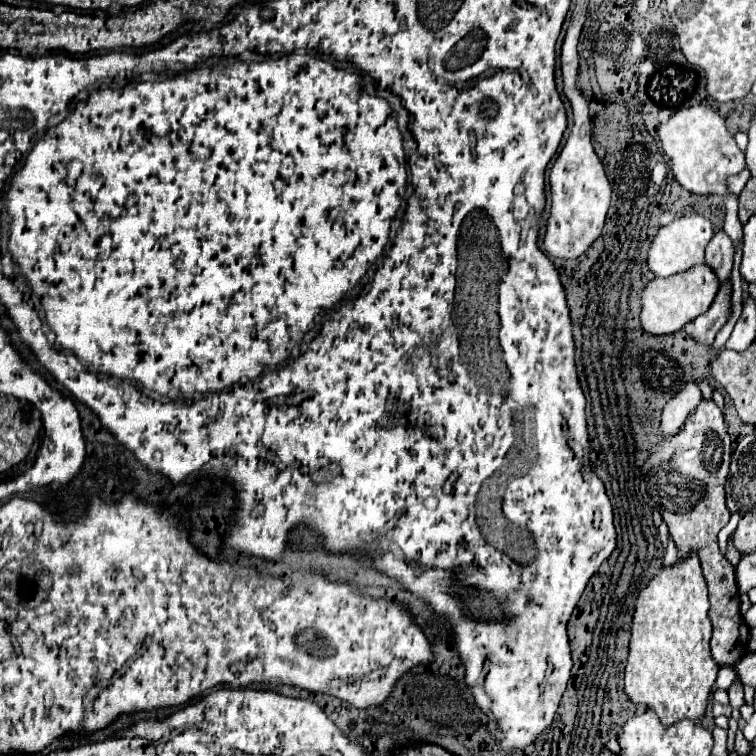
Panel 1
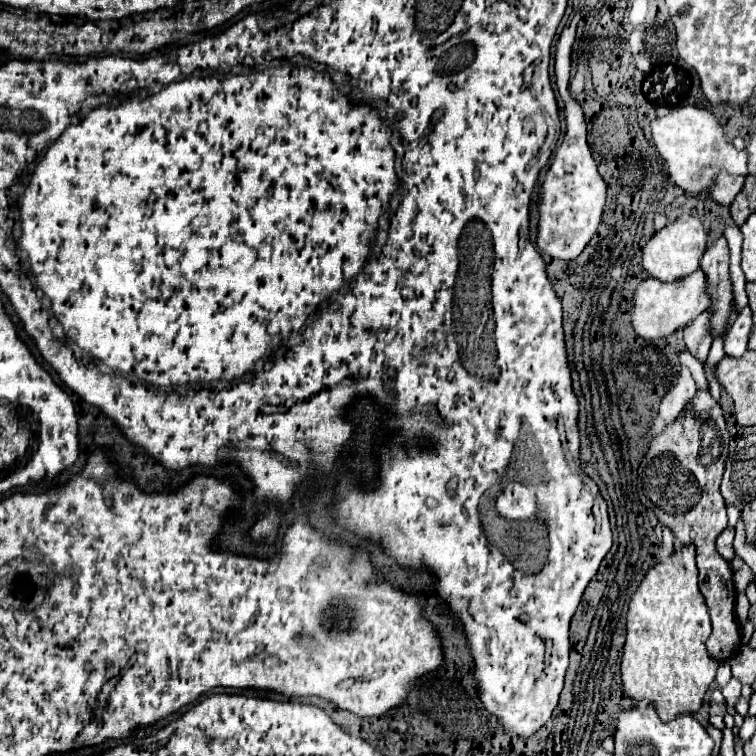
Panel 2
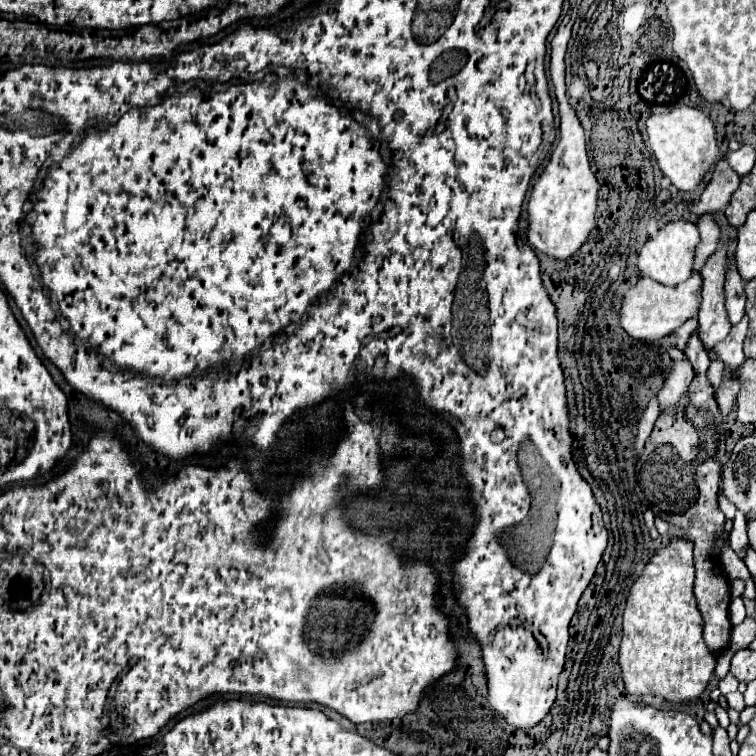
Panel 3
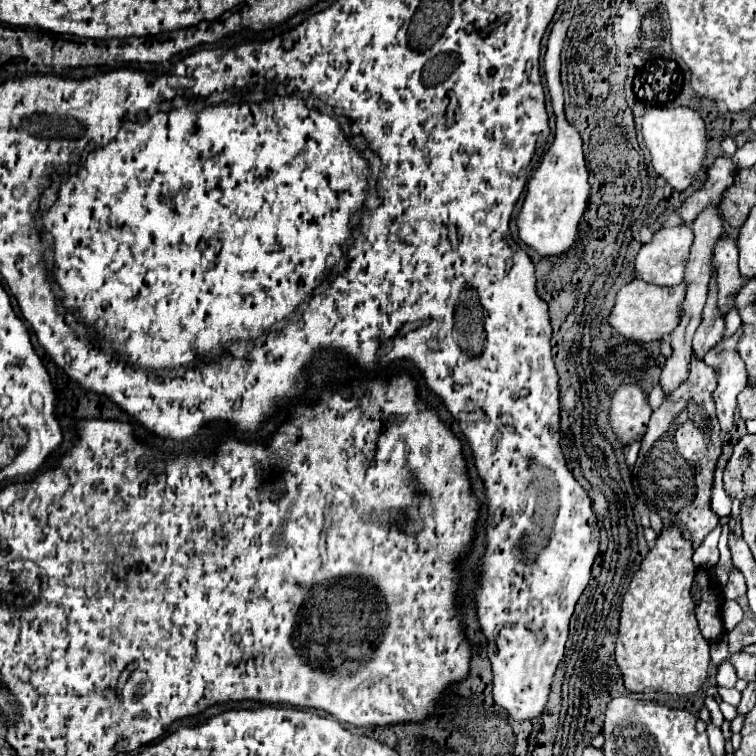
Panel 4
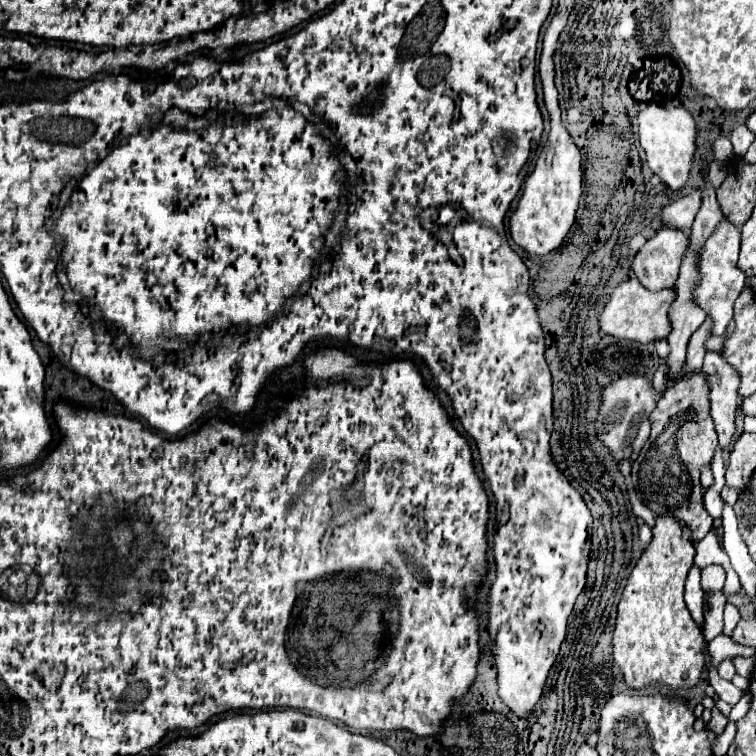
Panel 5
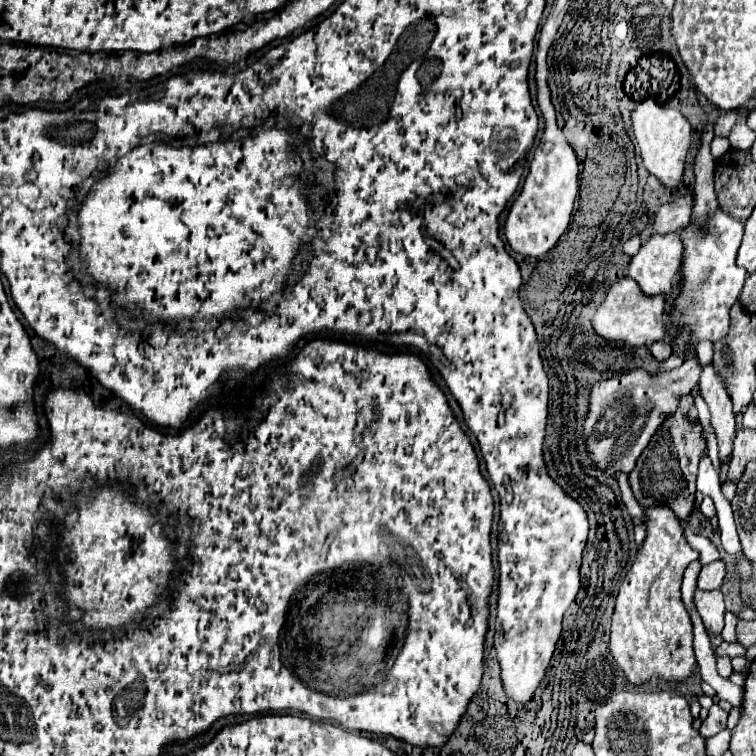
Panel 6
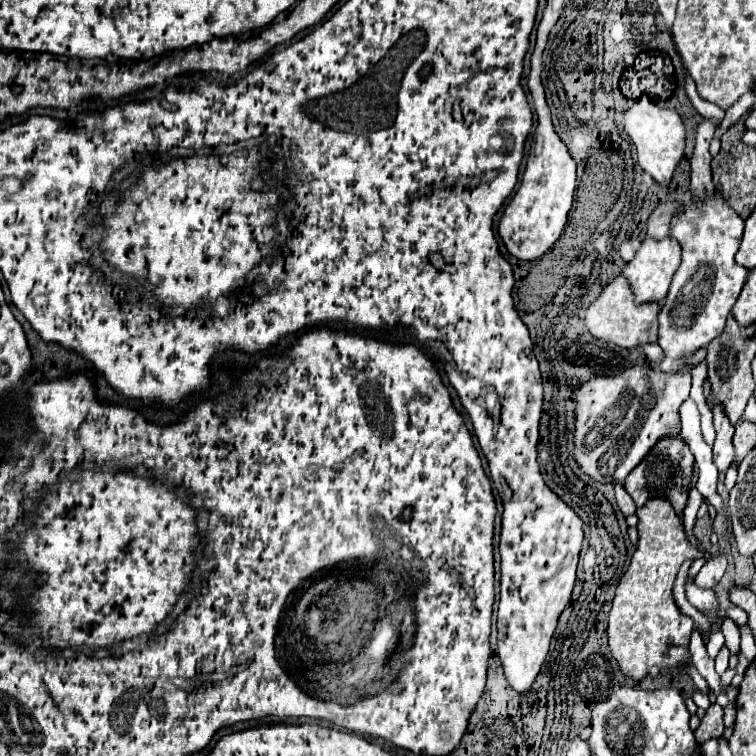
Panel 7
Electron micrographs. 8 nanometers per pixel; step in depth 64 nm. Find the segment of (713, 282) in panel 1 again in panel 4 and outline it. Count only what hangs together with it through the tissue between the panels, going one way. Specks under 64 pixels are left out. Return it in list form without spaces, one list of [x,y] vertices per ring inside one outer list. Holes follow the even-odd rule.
[[[636,278],[618,292],[616,306],[608,318],[608,324],[614,326],[624,338],[628,338],[632,342],[660,340],[680,324],[686,288],[688,288],[688,284],[678,284],[678,286],[666,288],[666,286],[648,284],[642,278]]]

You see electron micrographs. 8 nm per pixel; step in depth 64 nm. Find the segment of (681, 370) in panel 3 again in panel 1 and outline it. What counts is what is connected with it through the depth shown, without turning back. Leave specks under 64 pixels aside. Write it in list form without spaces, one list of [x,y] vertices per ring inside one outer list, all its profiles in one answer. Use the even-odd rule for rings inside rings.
[[[686,384],[662,410],[662,432],[664,438],[672,438],[676,436],[686,418],[690,416],[690,412],[694,412],[698,408],[698,404],[702,402],[702,392],[696,384]]]

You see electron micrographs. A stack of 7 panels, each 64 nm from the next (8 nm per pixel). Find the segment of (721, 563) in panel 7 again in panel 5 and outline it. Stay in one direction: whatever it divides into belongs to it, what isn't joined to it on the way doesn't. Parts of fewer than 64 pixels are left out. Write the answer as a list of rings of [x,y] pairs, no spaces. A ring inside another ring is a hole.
[[[706,566],[702,570],[702,590],[704,592],[716,592],[724,588],[724,580],[726,580],[726,572],[722,566]]]

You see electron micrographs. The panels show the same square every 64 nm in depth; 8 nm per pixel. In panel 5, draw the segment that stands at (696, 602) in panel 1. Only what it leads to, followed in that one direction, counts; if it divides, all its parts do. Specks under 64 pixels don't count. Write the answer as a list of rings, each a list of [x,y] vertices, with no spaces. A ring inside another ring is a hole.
[[[658,516],[652,528],[654,538],[628,576],[618,604],[616,630],[612,638],[614,662],[620,666],[630,688],[664,684],[674,690],[694,688],[706,668],[706,638],[696,626],[686,602],[684,584],[696,554],[690,540],[682,538],[680,524],[672,516]]]

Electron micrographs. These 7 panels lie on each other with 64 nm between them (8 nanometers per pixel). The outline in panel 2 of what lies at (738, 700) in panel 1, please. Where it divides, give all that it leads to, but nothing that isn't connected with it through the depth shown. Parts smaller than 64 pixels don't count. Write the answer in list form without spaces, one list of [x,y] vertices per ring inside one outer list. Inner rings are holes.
[[[732,678],[732,680],[722,688],[722,694],[724,694],[726,704],[728,704],[728,708],[730,708],[730,714],[734,714],[734,706],[736,706],[736,702],[738,702],[738,698],[740,698],[740,688],[742,688],[742,684],[740,684],[736,678]]]

